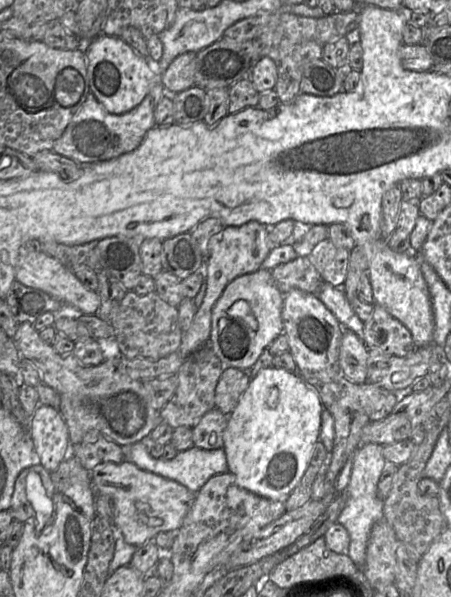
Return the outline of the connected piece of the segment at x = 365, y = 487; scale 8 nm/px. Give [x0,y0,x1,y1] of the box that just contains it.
[338,443,388,568]

